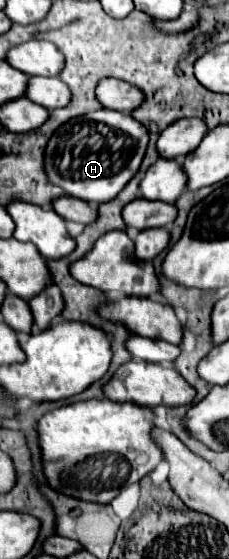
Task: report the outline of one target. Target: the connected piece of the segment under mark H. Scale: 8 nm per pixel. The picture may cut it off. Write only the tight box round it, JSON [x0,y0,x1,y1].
[45,109,149,203]

